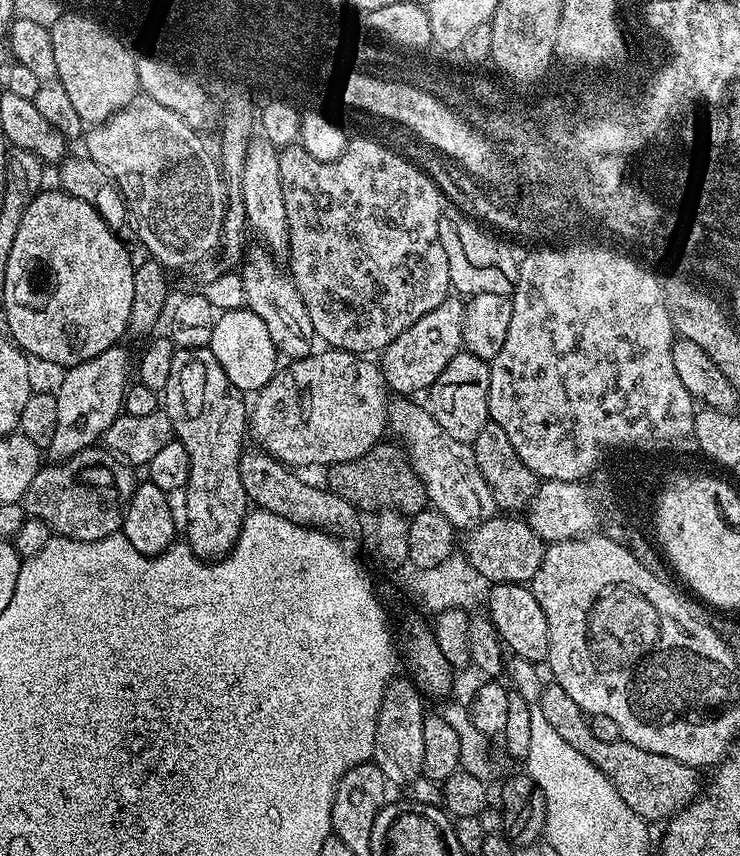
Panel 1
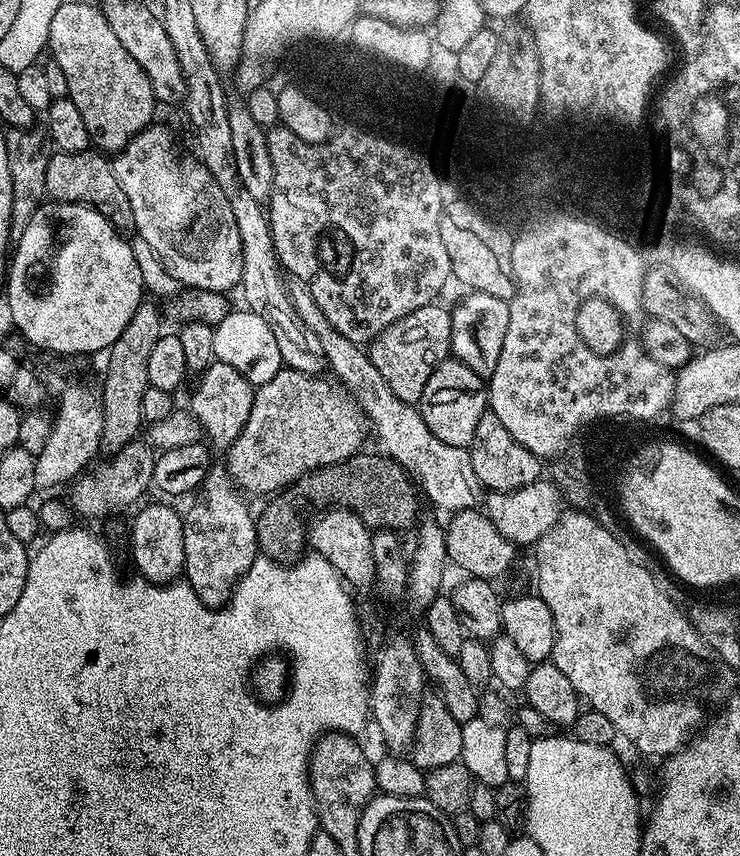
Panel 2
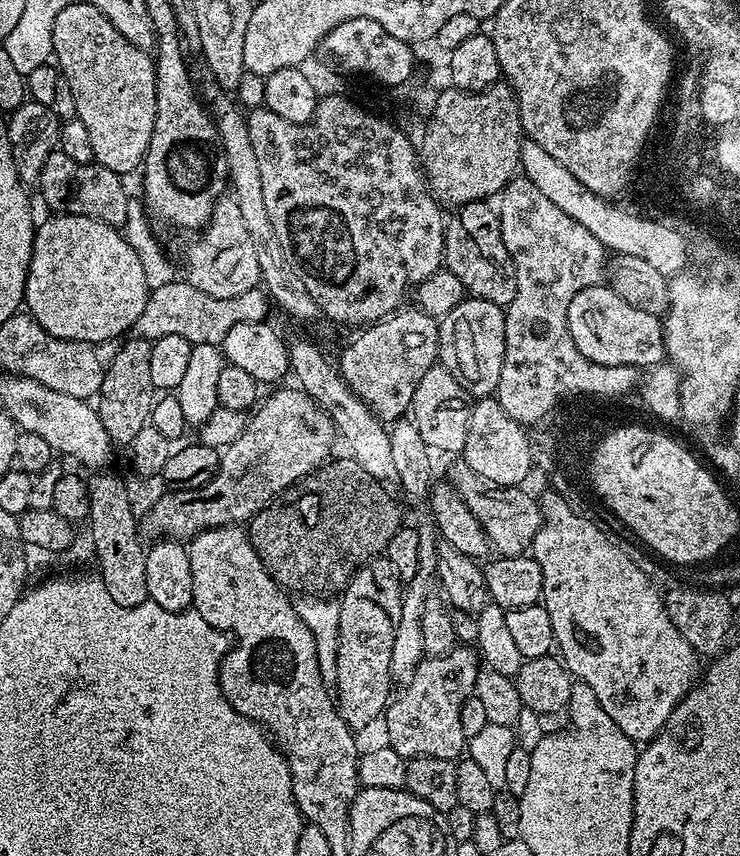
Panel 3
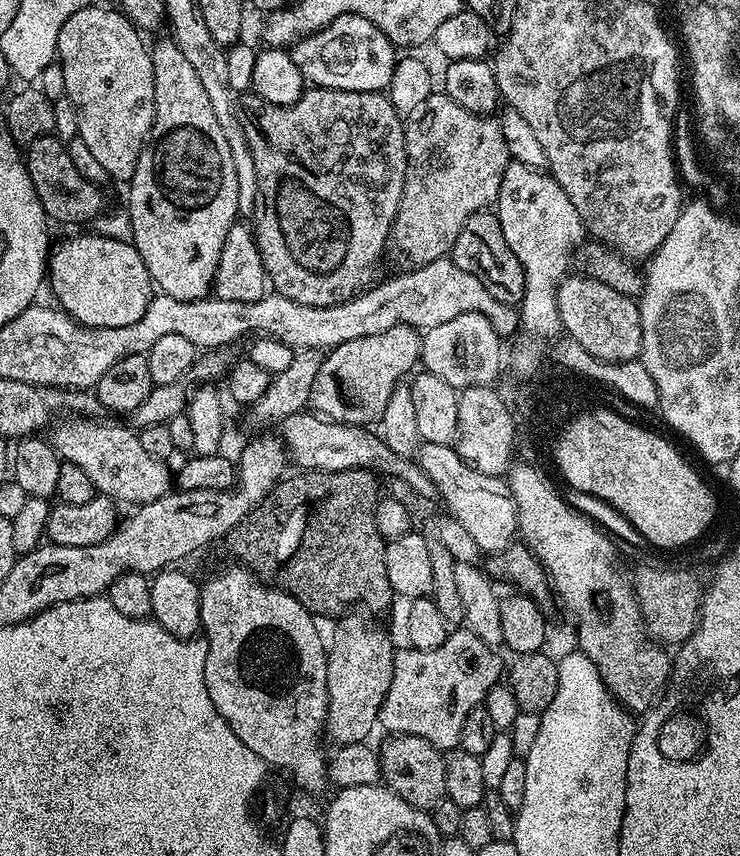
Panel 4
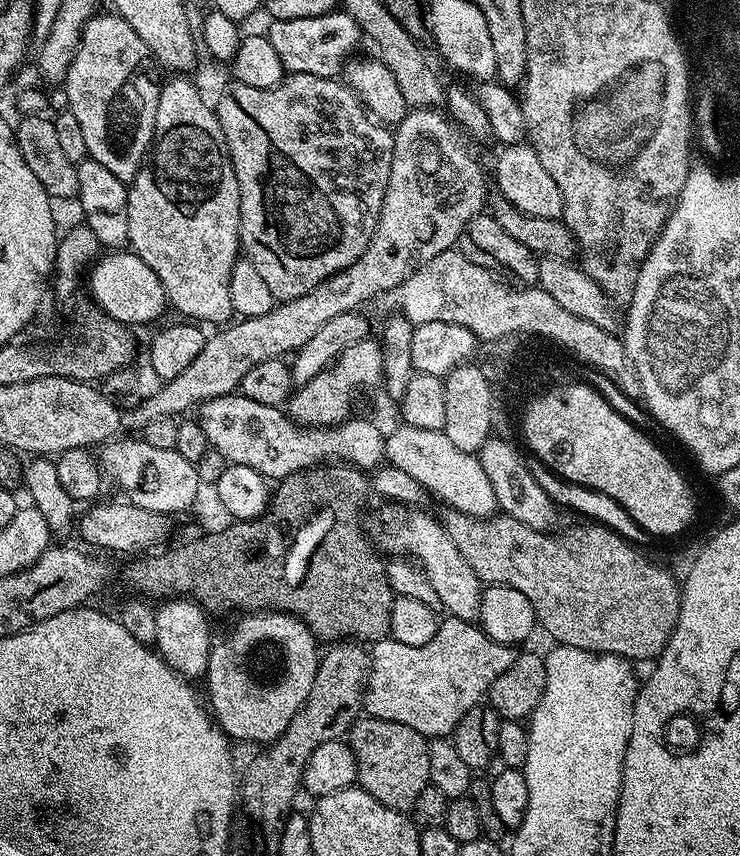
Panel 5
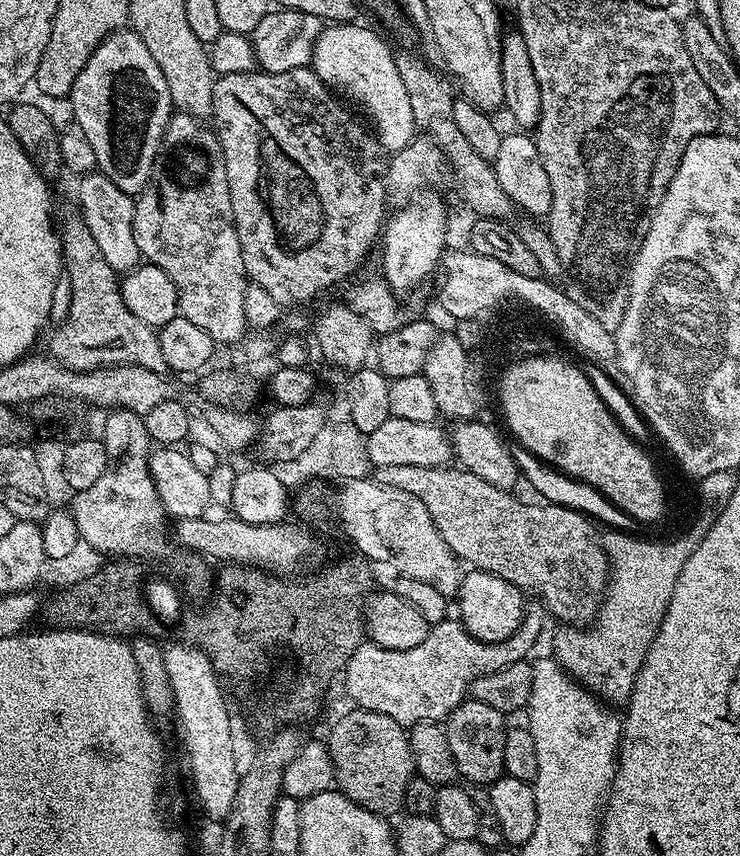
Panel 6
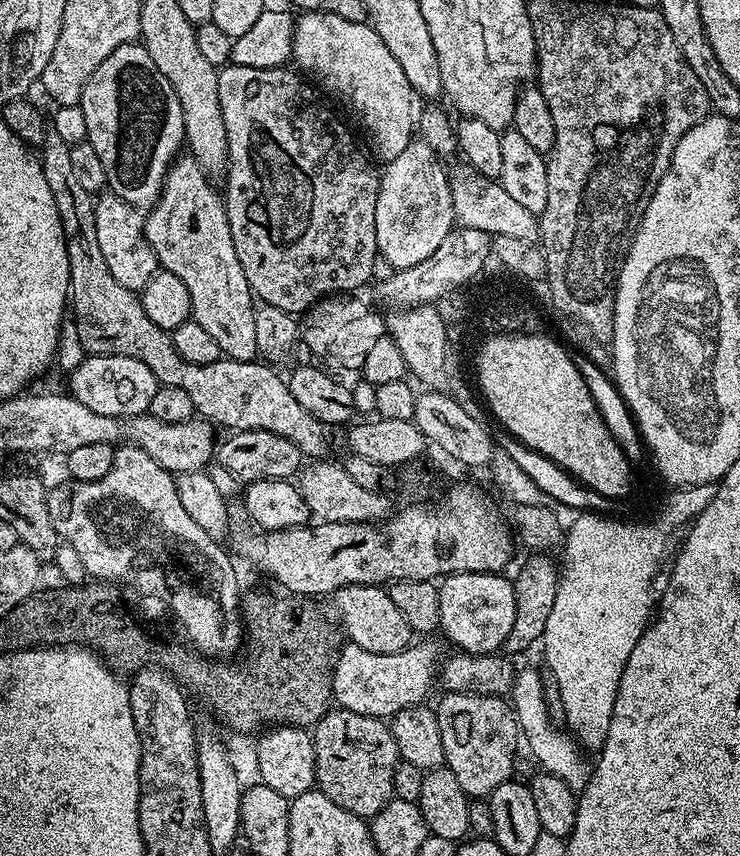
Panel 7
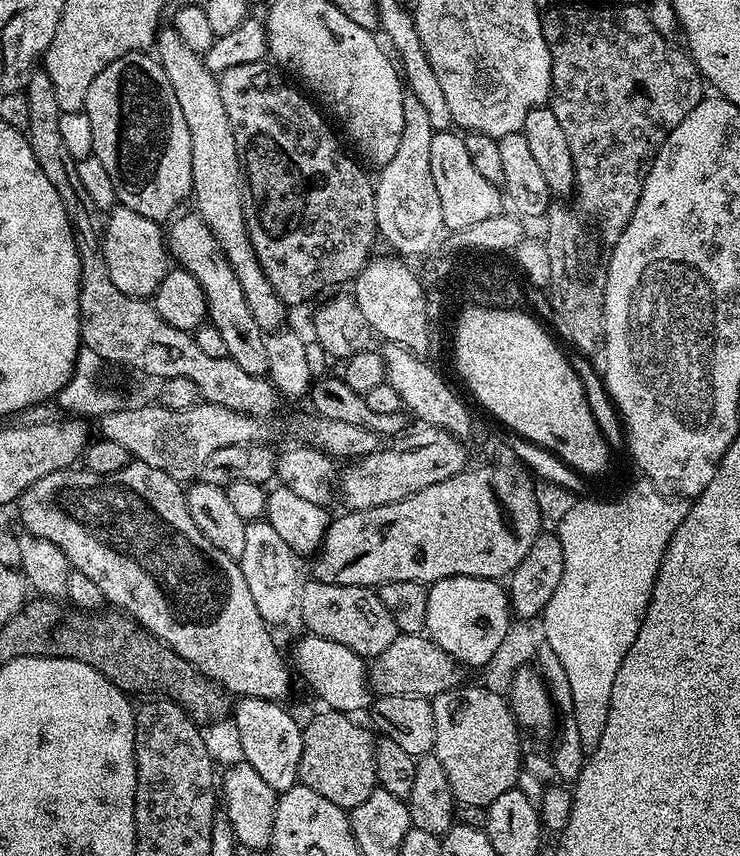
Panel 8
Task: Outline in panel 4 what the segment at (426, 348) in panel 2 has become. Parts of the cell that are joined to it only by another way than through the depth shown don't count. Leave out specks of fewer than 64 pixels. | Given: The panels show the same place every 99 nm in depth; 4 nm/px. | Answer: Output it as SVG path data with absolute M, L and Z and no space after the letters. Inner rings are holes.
M399 324L390 326L390 330L382 330L382 334L354 338L331 349L321 359L314 386L308 389L311 411L338 423L379 425L396 384L417 367L421 339L417 329L408 324Z

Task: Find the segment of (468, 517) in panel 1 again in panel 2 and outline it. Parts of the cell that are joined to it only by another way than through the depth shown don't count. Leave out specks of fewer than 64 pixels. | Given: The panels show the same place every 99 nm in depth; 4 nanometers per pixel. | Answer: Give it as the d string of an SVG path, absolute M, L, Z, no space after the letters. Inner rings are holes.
M289 279L287 289L298 318L318 336L331 375L344 385L353 400L360 405L360 411L364 413L371 431L372 428L376 431L384 447L381 448L383 455L404 467L419 486L423 497L426 500L428 498L434 507L441 508L447 514L476 508L482 500L482 485L474 474L471 451L458 446L446 446L442 438L434 438L434 434L430 434L426 422L420 416L419 407L402 402L402 398L390 390L388 380L382 378L382 370L374 366L367 351L361 345L350 342L350 338L342 338L342 334L338 334L330 322L326 322L326 316L301 280Z

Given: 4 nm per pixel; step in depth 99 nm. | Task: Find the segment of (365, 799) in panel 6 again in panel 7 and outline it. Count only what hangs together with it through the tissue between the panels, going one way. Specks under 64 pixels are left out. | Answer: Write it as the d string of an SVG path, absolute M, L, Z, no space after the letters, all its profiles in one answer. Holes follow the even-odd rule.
M336 706L315 724L311 738L316 759L316 784L319 791L324 792L326 798L330 798L330 802L342 806L342 810L350 810L350 814L355 816L371 818L377 816L387 806L388 801L393 799L394 770L402 761L392 729L381 717L354 714Z

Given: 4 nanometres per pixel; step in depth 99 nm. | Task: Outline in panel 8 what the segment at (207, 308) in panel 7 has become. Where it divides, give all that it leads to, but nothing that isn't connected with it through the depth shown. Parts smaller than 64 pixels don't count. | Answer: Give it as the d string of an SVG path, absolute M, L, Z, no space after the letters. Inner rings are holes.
M198 214L191 215L177 215L171 221L172 229L170 227L167 229L166 243L171 259L179 267L194 274L194 278L198 278L198 286L202 286L202 294L206 296L208 320L218 330L218 334L222 334L228 351L227 357L246 370L246 373L252 376L264 376L268 370L264 341L266 334L254 322L254 316L246 306L246 296L242 294L242 286L238 286L234 270L216 247L216 239L210 234L206 222L202 222Z

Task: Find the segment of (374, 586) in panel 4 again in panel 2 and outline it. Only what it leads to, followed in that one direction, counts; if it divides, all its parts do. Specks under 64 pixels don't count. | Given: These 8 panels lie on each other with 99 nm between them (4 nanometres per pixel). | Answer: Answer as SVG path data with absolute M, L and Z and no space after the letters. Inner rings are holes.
M364 455L351 456L341 464L327 464L325 468L315 468L287 490L273 495L267 501L269 504L255 517L259 551L271 560L295 561L306 548L306 520L305 517L300 517L300 508L306 507L307 504L349 508L350 511L359 514L369 530L411 529L421 515L420 502L422 504L412 477L398 461L391 460L388 456Z

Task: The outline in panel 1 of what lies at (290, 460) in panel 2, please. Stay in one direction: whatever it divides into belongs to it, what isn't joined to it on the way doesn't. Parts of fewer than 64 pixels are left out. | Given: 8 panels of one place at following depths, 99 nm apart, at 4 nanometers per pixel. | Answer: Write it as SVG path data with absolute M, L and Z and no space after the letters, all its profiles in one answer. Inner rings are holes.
M325 347L324 352L319 350L313 351L311 355L300 359L293 359L291 362L285 363L272 377L270 382L266 382L266 386L255 393L254 399L250 404L250 436L263 452L270 453L276 460L288 465L293 470L301 470L300 468L312 468L315 464L324 464L323 466L331 466L338 462L350 462L354 458L358 458L362 454L366 454L372 447L381 443L385 439L386 429L388 428L388 405L390 403L390 389L384 382L384 373L381 372L379 363L372 364L367 355L357 354L355 352L343 352L341 348Z

